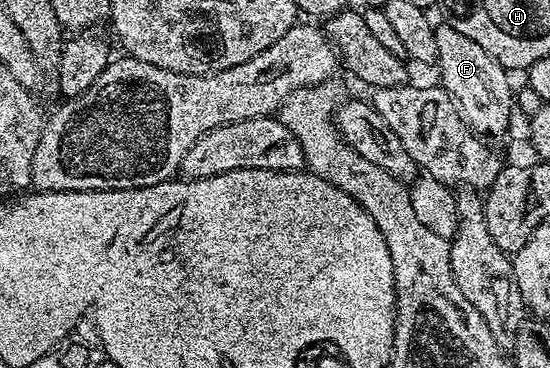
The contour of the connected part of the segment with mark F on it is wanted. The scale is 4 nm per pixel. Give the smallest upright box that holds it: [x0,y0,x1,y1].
[434,23,516,138]

